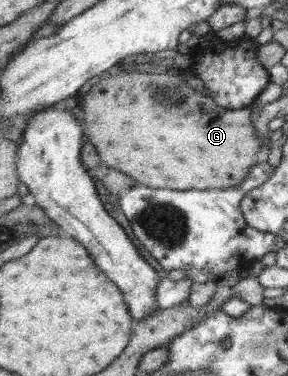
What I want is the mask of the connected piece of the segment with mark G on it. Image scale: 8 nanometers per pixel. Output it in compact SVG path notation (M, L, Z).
M159 65L139 68L141 70L129 70L103 78L85 96L82 108L84 132L98 150L102 162L131 175L137 182L155 188L205 190L241 185L259 163L257 154L267 143L267 140L256 137L256 128L252 125L253 107L224 109L211 96L202 96L187 81L167 73Z

